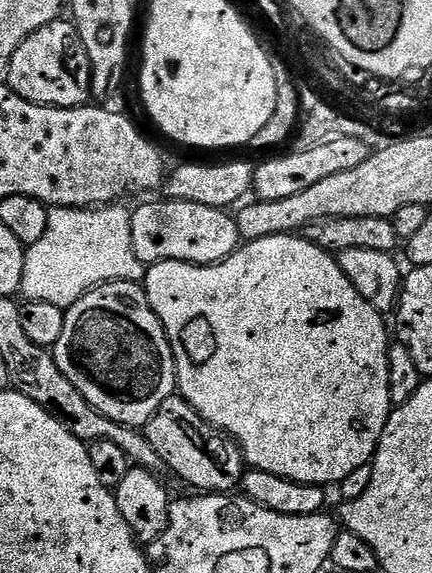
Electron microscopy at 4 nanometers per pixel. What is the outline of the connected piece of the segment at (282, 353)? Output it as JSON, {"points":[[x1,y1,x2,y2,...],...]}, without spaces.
{"points":[[302,235,265,237,259,241,245,242,241,247,235,249,231,257,225,257,223,261,218,261,214,265,190,265,186,261,157,261,155,265,149,266,146,270,144,288,152,311,156,311,156,315,160,319,160,323,164,327,164,331,170,340,172,355,174,356,174,371,178,375,177,392,210,425,221,429,223,433,229,435,241,445,242,455,247,466,259,469,265,473,271,473,272,475,280,475,284,479,292,479,296,483,331,487,330,485,337,486,348,475,352,475,352,471,356,471,356,467,364,467,365,465,371,464,373,455,378,449,380,439,384,435,384,427,388,423,392,412,390,396,388,395,388,351,392,344,392,338,386,334,387,318,383,316,383,314,378,313,376,307,372,307,368,303,364,303,364,299,360,299,360,291,356,291,356,287,352,287,352,283,348,283,348,275,344,275,344,271,340,271,338,259,335,254,326,253,322,248,314,244,313,241,307,241,305,236]]}

